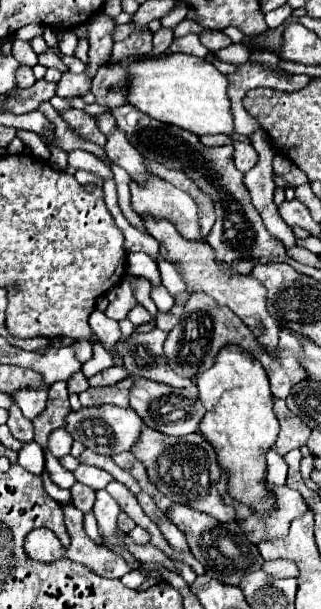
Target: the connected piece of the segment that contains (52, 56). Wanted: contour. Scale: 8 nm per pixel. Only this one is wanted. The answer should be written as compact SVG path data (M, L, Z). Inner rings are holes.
M60 46L48 48L44 54L40 54L40 56L38 56L38 64L46 66L46 68L58 68L60 72L66 72L66 64L62 62L62 52L60 52Z

